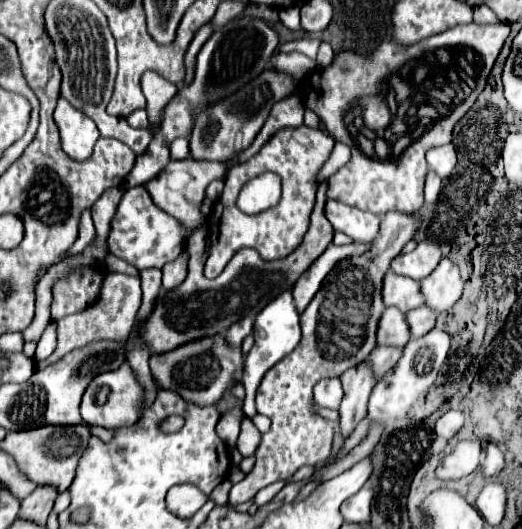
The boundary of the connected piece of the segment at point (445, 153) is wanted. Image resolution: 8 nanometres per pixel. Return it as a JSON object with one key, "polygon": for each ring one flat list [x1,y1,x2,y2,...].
{"polygon":[[445,144,445,146,439,146,439,148,431,148,427,152,427,164,435,174,439,174,441,178,447,178,451,174,451,170,455,168,455,164,457,164,455,148,451,144]]}

